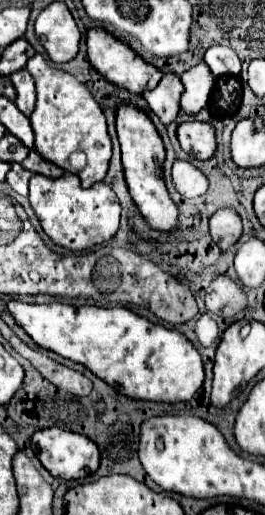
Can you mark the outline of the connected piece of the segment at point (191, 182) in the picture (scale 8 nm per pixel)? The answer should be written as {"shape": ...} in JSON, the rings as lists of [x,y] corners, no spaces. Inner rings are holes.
{"shape":[[[180,159],[174,161],[172,181],[176,191],[182,197],[190,197],[190,199],[204,195],[208,189],[206,175],[198,167],[194,167],[190,161],[180,161]]]}

